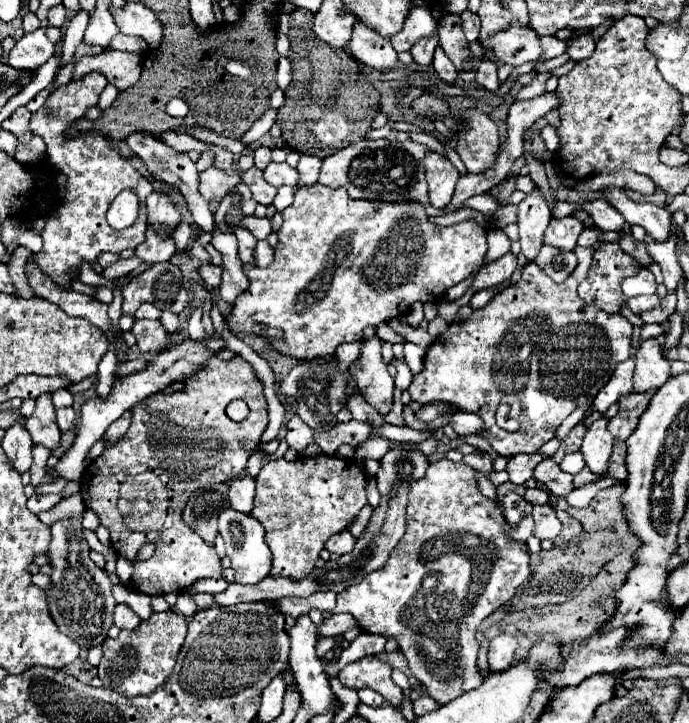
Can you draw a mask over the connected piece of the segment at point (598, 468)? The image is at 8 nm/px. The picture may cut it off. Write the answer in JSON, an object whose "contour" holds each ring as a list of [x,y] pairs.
{"contour":[[[598,418],[588,428],[588,432],[584,436],[584,442],[582,442],[582,448],[580,448],[586,466],[590,468],[590,472],[594,472],[598,476],[606,474],[608,458],[610,458],[612,444],[614,444],[614,438],[612,438],[612,434],[608,432],[606,426],[608,426],[608,420]]]}

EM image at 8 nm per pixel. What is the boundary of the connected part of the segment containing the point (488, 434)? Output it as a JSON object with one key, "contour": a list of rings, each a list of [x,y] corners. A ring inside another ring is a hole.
{"contour":[[[576,246],[574,252],[578,256],[578,266],[564,282],[556,284],[534,262],[528,262],[518,282],[498,292],[484,308],[474,310],[468,320],[452,322],[428,348],[424,370],[412,378],[408,388],[412,400],[426,404],[432,402],[432,398],[442,398],[458,410],[478,414],[486,424],[482,438],[490,442],[494,452],[508,458],[520,452],[534,454],[540,446],[552,440],[562,420],[588,398],[596,396],[598,390],[610,380],[614,366],[628,360],[632,350],[632,324],[622,314],[608,314],[596,306],[588,306],[578,296],[576,288],[588,274],[594,250]],[[500,402],[512,406],[512,416],[520,422],[516,432],[498,428],[494,412]]]}

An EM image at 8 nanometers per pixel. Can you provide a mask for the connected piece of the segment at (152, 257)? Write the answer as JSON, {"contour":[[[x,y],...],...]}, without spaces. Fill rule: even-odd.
{"contour":[[[148,226],[144,244],[140,244],[136,248],[136,256],[142,258],[146,264],[168,262],[174,252],[176,252],[176,244],[174,244],[172,236],[168,234],[168,238],[160,238],[160,234],[156,234],[156,230],[152,230],[152,226]]]}

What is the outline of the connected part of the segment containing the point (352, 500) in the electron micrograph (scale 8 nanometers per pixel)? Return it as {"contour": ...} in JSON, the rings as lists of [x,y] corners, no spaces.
{"contour":[[[318,454],[300,456],[296,462],[280,458],[264,464],[256,476],[252,514],[264,526],[274,556],[270,574],[296,580],[310,574],[326,540],[348,528],[366,502],[366,472],[348,458]]]}

